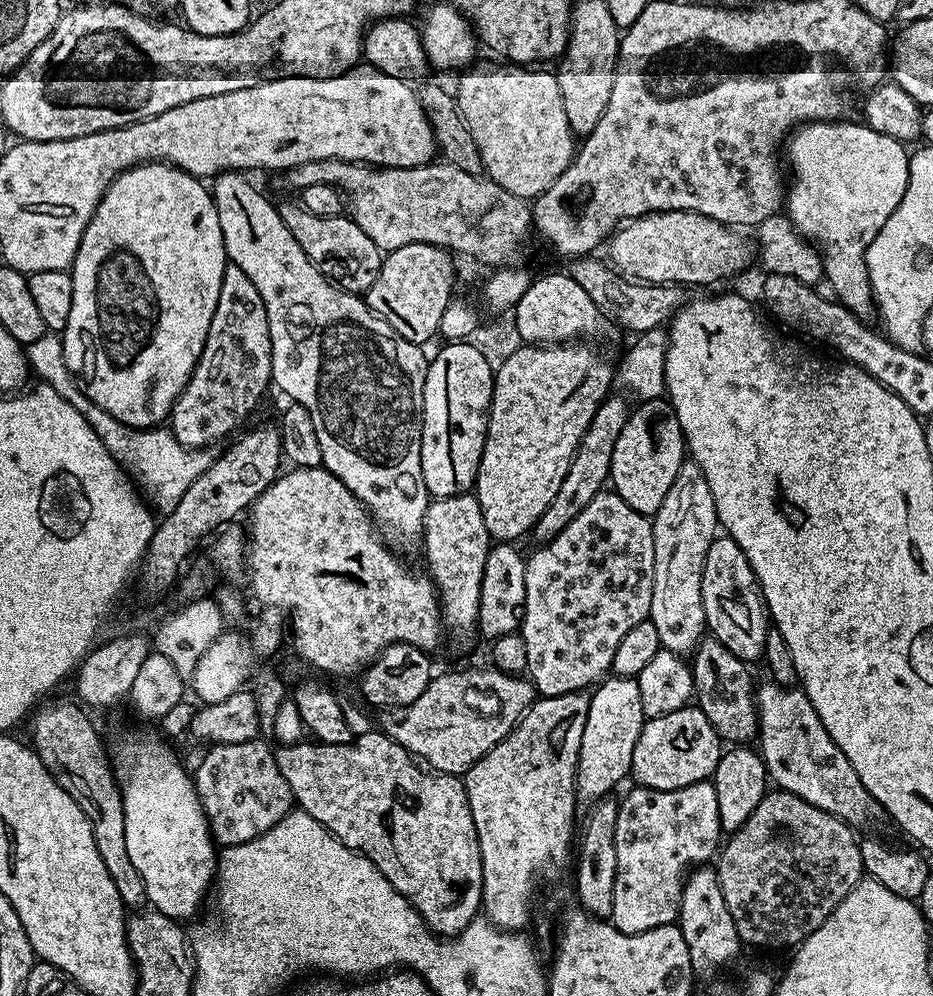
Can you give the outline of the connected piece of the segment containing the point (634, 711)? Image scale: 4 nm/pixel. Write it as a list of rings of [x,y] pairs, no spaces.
[[[612,674],[595,685],[588,698],[586,730],[582,730],[582,746],[578,754],[577,801],[595,802],[605,799],[611,793],[608,791],[623,776],[627,777],[631,773],[634,745],[638,742],[638,734],[642,734],[645,719],[642,694],[638,691],[635,678]]]

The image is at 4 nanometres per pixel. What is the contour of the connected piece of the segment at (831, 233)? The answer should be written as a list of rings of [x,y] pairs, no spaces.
[[[809,122],[803,126],[797,127],[791,133],[790,139],[786,144],[786,164],[792,167],[792,184],[786,188],[786,215],[792,221],[797,232],[804,237],[805,240],[811,242],[822,253],[824,262],[823,279],[830,281],[834,286],[837,295],[837,301],[843,304],[845,308],[849,308],[855,316],[868,318],[873,315],[874,301],[872,298],[872,287],[870,286],[870,278],[868,277],[868,267],[864,261],[864,255],[868,249],[868,244],[874,242],[874,238],[878,234],[878,230],[882,230],[882,226],[886,226],[886,222],[890,218],[890,214],[894,214],[894,210],[898,206],[898,202],[902,202],[902,194],[906,194],[906,186],[908,185],[908,157],[909,149],[901,141],[890,138],[881,132],[875,132],[873,128],[868,127],[867,123],[860,124],[844,124],[845,122]]]

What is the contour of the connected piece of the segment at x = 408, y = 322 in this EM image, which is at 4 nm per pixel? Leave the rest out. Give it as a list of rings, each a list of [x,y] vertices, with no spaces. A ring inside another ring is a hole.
[[[411,244],[387,253],[381,259],[378,278],[368,287],[366,303],[378,318],[382,318],[392,331],[406,338],[412,344],[427,345],[427,340],[439,333],[442,314],[446,314],[448,305],[453,299],[452,283],[456,280],[456,268],[452,265],[453,253],[436,248],[433,244]]]

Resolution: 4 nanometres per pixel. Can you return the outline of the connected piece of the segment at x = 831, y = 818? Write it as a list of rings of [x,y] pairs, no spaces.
[[[769,790],[764,793],[762,802],[758,802],[754,814],[750,814],[750,818],[746,818],[746,822],[741,828],[737,832],[731,833],[723,841],[714,869],[721,886],[722,898],[725,899],[725,905],[730,910],[741,941],[745,945],[753,944],[756,948],[789,948],[789,950],[795,949],[807,936],[814,934],[814,930],[818,930],[818,926],[822,926],[822,922],[826,922],[826,918],[842,902],[842,898],[846,898],[846,894],[850,894],[853,886],[860,883],[865,875],[860,853],[860,840],[846,821],[838,819],[834,814],[826,814],[826,810],[818,810],[818,806],[810,806],[810,802],[783,790]]]

